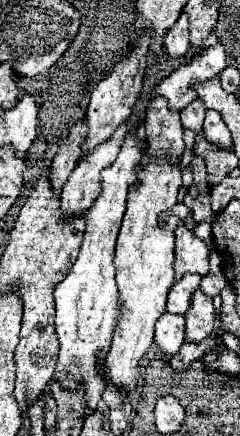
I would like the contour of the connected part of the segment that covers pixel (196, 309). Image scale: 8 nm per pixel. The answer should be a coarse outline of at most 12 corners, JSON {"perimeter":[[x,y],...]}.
{"perimeter":[[197,289],[187,309],[185,339],[199,343],[215,329],[213,299]]}

